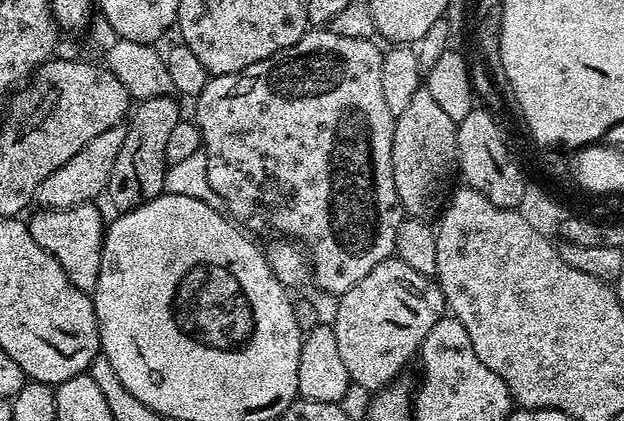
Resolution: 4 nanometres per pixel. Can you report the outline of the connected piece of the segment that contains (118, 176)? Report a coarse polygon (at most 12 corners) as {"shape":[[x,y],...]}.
{"shape":[[167,95],[131,111],[106,199],[116,212],[165,193]]}

